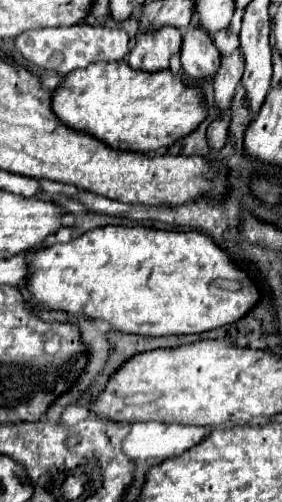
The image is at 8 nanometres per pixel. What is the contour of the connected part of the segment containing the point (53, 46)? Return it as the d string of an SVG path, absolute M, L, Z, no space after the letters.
M72 25L72 27L56 27L56 29L38 29L38 31L26 31L20 37L16 37L16 49L22 53L22 57L40 67L40 69L52 69L56 73L68 75L74 69L88 67L96 61L120 61L130 53L130 37L124 29L106 29L106 27L92 27L92 25Z

